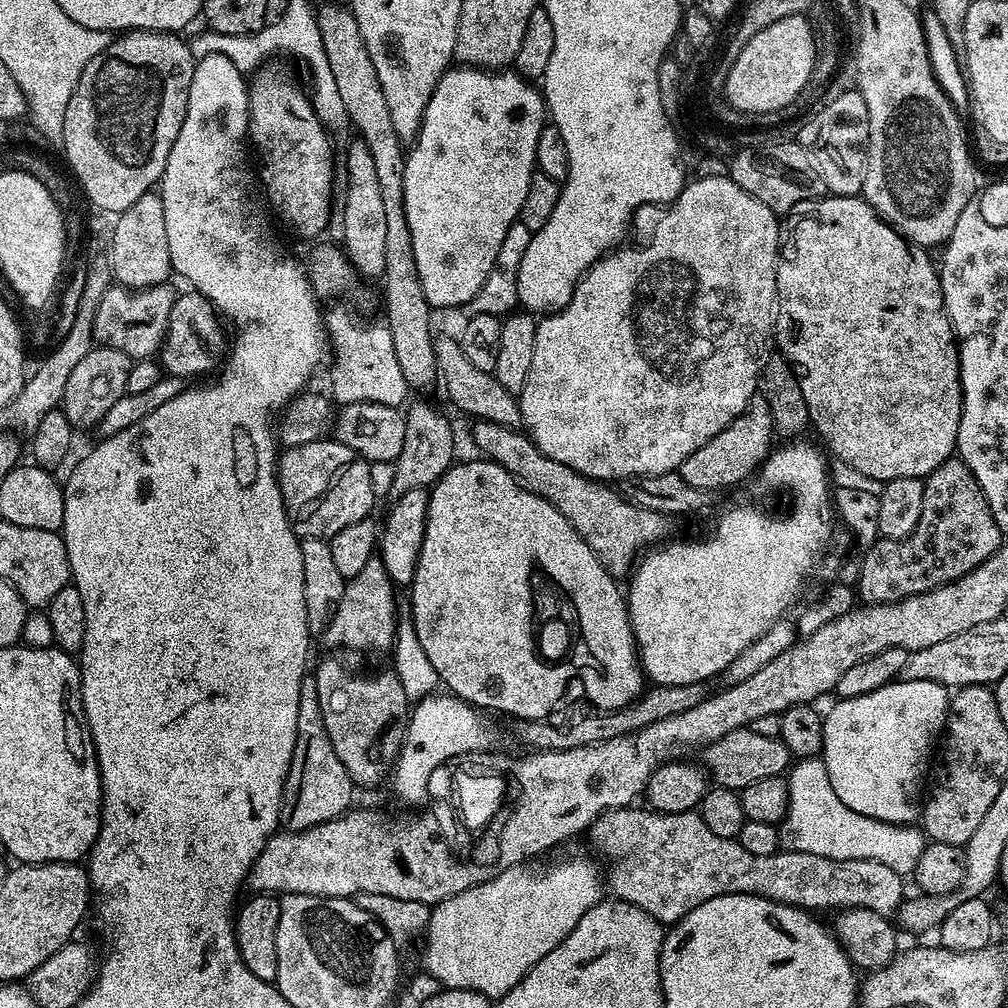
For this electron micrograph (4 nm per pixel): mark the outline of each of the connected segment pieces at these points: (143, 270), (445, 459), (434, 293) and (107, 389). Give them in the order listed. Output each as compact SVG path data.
M153 190L142 194L142 198L138 198L138 202L134 202L134 206L130 206L125 212L119 213L115 220L116 225L111 225L110 243L106 248L106 255L108 254L106 260L110 265L111 275L114 277L115 283L137 290L165 283L173 275L173 270L170 262L170 242L166 242L166 210L159 191Z
M413 400L404 412L406 442L402 444L402 454L398 454L398 458L394 461L396 473L392 476L393 497L419 488L431 489L432 485L440 479L440 475L454 463L451 422L434 405L427 404L424 400L416 400L413 404L412 402Z
M452 66L442 74L426 114L422 118L420 135L407 149L404 157L404 205L406 206L406 226L410 228L410 246L414 248L414 266L418 266L418 278L422 282L422 294L426 296L429 309L460 308L463 309L482 290L498 250L506 238L506 230L520 219L522 202L526 202L526 190L530 188L532 176L538 170L536 151L542 130L546 126L546 105L541 92L535 83L529 82L515 70L485 70L471 66Z
M93 346L84 358L71 371L67 379L62 410L66 418L72 423L73 429L95 429L106 418L110 406L118 402L128 391L128 375L132 369L133 357L127 356L122 350Z

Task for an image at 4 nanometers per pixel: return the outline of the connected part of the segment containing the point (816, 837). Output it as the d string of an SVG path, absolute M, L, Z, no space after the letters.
M806 758L799 761L787 775L788 806L787 813L780 823L781 847L785 851L822 854L831 860L873 860L890 866L901 878L908 878L916 871L918 858L926 837L919 827L910 824L887 824L874 818L850 810L834 794L830 786L830 774L823 761Z

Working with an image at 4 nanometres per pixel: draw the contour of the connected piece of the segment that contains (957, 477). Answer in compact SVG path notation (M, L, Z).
M953 458L942 462L924 480L924 493L922 494L922 518L918 518L918 526L905 540L885 540L877 538L863 553L864 561L859 561L859 581L861 601L864 604L893 604L899 600L905 600L919 592L929 592L943 584L954 582L970 570L982 566L990 554L1000 549L1002 537L998 522L994 522L994 514L986 502L986 494L978 486L964 461Z

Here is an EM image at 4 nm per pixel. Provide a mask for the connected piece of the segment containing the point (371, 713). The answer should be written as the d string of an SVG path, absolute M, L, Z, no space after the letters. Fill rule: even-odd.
M356 652L330 653L314 669L314 675L326 734L330 734L334 754L338 754L342 766L346 766L346 774L350 774L353 785L372 788L383 780L385 783L404 745L410 701L395 671L363 672L360 669L361 653Z

